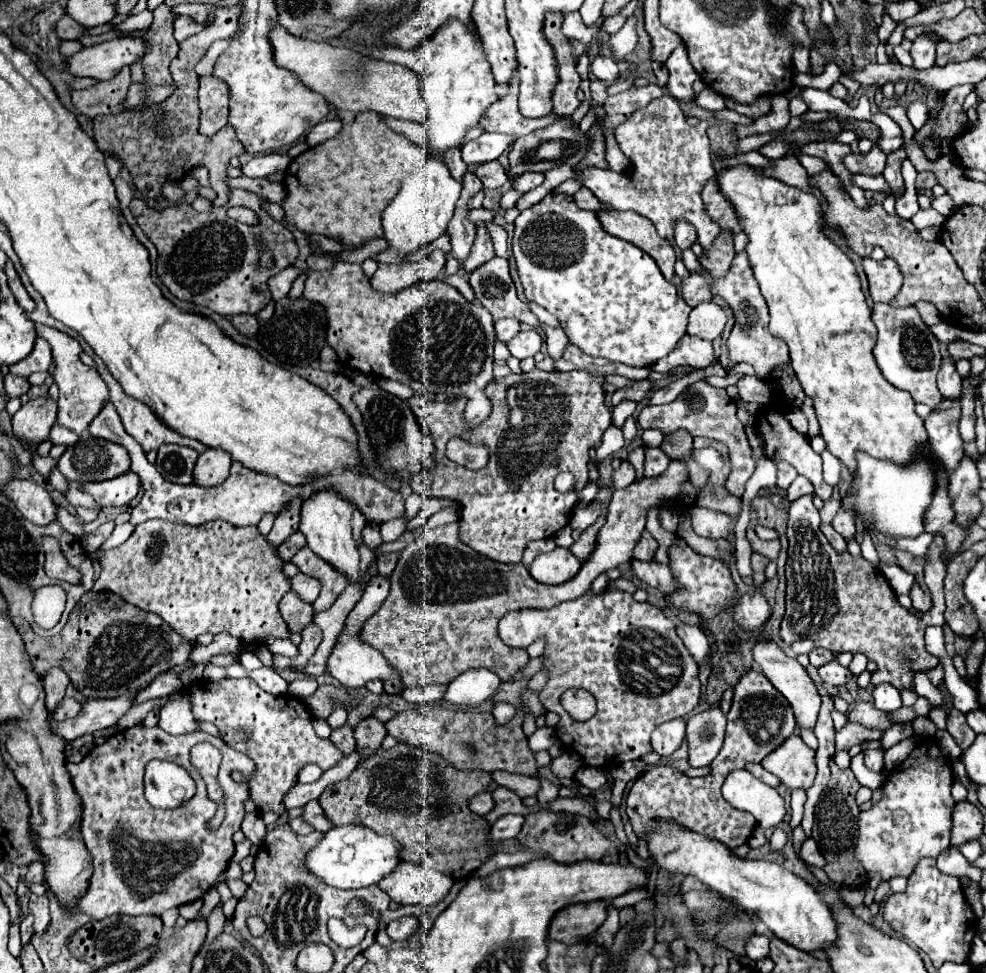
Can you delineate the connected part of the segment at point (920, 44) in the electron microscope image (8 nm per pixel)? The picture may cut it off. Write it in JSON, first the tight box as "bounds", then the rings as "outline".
{"bounds":[911,34,935,68],"outline":[[[927,34],[917,36],[911,46],[911,56],[913,56],[915,68],[917,66],[933,66],[935,64],[935,42]]]}

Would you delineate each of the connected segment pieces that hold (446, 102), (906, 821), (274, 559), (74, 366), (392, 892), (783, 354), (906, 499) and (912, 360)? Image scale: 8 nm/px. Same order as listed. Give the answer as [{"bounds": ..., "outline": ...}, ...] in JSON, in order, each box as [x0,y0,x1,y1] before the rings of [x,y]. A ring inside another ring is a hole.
[{"bounds":[371,20,497,152],"outline":[[[447,20],[447,24],[443,24],[433,34],[433,38],[423,40],[423,44],[413,50],[385,48],[371,52],[381,60],[385,60],[387,52],[387,60],[395,60],[397,64],[407,66],[419,74],[423,96],[429,108],[429,138],[435,152],[449,146],[461,146],[465,132],[477,126],[485,108],[497,100],[495,80],[489,62],[485,60],[481,38],[475,30],[469,28],[469,24],[461,20]]]},{"bounds":[855,740,955,890],"outline":[[[923,740],[911,752],[911,756],[893,772],[891,778],[883,784],[883,796],[869,812],[859,814],[859,838],[855,844],[855,856],[865,868],[869,880],[867,888],[875,890],[881,882],[891,880],[895,876],[909,876],[921,858],[937,858],[943,850],[951,846],[951,814],[955,800],[951,798],[951,784],[953,784],[953,770],[951,762],[945,760],[935,740]]]},{"bounds":[93,520,289,644],"outline":[[[149,520],[139,524],[125,544],[101,552],[97,562],[101,564],[101,576],[93,586],[95,592],[109,590],[123,596],[123,600],[129,604],[161,616],[187,640],[195,642],[203,632],[227,632],[245,644],[261,644],[269,634],[277,638],[289,636],[287,624],[279,614],[279,600],[289,592],[289,578],[281,572],[283,562],[277,556],[277,548],[273,548],[255,526],[237,528],[225,520],[211,520],[209,524],[189,528],[187,524],[165,524],[165,520]],[[153,534],[163,534],[167,542],[157,540]],[[151,546],[161,548],[161,556],[157,560],[147,556]]]},{"bounds":[35,324,109,434],"outline":[[[35,324],[35,330],[37,330],[39,336],[43,336],[51,344],[51,350],[53,350],[53,360],[55,360],[53,380],[59,386],[57,424],[73,430],[75,434],[81,434],[81,430],[85,430],[91,424],[91,420],[97,416],[97,412],[101,412],[101,408],[109,402],[109,388],[101,380],[101,376],[97,374],[95,368],[87,368],[79,360],[81,344],[75,338],[71,338],[71,336],[59,332],[55,328],[43,326],[43,324]]]},{"bounds":[379,862,453,906],"outline":[[[401,862],[393,874],[379,882],[379,888],[389,894],[397,904],[419,904],[435,906],[451,892],[453,880],[437,870],[427,870],[423,866]]]},{"bounds":[711,252,789,378],"outline":[[[739,252],[731,264],[731,270],[725,278],[717,278],[711,282],[713,284],[713,292],[717,296],[721,296],[735,314],[735,328],[727,340],[729,346],[729,358],[733,362],[747,362],[755,368],[759,378],[767,378],[771,376],[775,370],[779,370],[785,362],[789,362],[789,352],[787,352],[787,344],[783,340],[777,340],[777,336],[773,336],[769,332],[769,312],[767,312],[767,304],[765,298],[759,292],[759,284],[753,276],[747,252]]]},{"bounds":[843,452,935,538],"outline":[[[865,452],[857,454],[857,478],[853,478],[851,490],[847,492],[843,506],[851,508],[863,520],[873,520],[873,526],[891,536],[899,538],[915,538],[923,532],[923,514],[935,492],[935,468],[933,460],[921,458],[909,466],[899,466],[885,460],[875,460]]]},{"bounds":[873,304,941,408],"outline":[[[875,304],[873,322],[879,330],[879,340],[873,354],[883,376],[893,386],[907,390],[915,402],[935,408],[941,402],[941,394],[935,384],[935,376],[941,366],[941,352],[939,352],[937,338],[923,324],[917,308],[915,306],[893,308],[889,304]]]}]

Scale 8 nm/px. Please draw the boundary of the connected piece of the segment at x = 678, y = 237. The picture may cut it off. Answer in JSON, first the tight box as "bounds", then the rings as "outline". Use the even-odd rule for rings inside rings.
{"bounds":[673,220,697,250],"outline":[[[677,220],[677,228],[675,228],[675,232],[673,232],[675,244],[677,244],[681,250],[685,250],[685,248],[691,248],[691,246],[693,246],[695,238],[697,238],[697,232],[695,232],[693,224],[685,224],[685,220]]]}

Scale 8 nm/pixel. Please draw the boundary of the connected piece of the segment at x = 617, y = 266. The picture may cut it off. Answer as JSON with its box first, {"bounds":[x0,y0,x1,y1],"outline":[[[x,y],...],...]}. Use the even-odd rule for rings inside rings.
{"bounds":[513,194,691,368],"outline":[[[547,194],[541,204],[535,204],[533,208],[529,210],[523,210],[517,220],[515,220],[515,234],[513,234],[513,256],[517,260],[517,270],[519,270],[519,278],[521,278],[521,284],[525,288],[525,296],[527,300],[531,302],[537,302],[541,304],[545,310],[549,310],[561,324],[561,328],[565,330],[569,342],[573,346],[577,346],[581,352],[589,354],[589,356],[599,356],[599,358],[607,358],[611,362],[623,362],[623,364],[629,364],[629,366],[637,366],[637,368],[643,368],[643,366],[653,366],[659,358],[667,356],[675,346],[677,342],[685,336],[687,332],[687,318],[689,318],[689,312],[691,308],[685,304],[685,300],[677,294],[677,288],[667,282],[657,264],[645,254],[641,252],[637,246],[621,240],[621,238],[615,238],[611,234],[607,234],[603,228],[601,228],[601,222],[597,220],[597,214],[595,212],[587,212],[587,210],[581,210],[577,208],[577,204],[573,202],[571,196],[551,196]]]}

